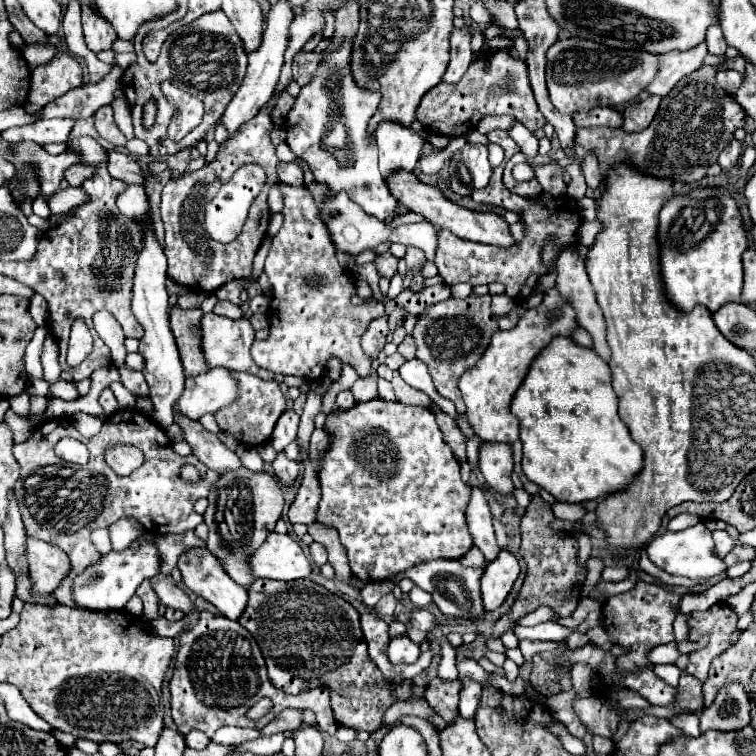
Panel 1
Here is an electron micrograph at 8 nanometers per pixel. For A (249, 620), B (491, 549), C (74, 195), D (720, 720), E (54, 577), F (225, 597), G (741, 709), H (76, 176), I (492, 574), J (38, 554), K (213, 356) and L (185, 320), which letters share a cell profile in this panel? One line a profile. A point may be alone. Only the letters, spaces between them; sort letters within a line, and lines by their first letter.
A
B
C
D G
E J
F
H
I
K
L

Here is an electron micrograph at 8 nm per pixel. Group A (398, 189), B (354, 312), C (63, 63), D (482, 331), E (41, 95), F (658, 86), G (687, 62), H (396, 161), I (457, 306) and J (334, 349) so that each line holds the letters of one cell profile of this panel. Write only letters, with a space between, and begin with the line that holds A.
A
B J
C E
D I
F G
H

